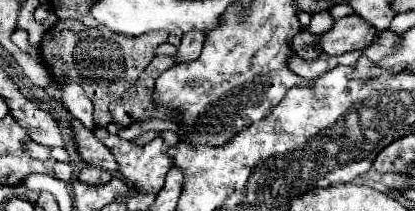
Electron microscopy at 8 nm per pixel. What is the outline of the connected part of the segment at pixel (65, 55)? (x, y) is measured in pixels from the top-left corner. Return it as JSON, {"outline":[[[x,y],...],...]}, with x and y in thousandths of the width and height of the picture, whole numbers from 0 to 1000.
{"outline":[[[140,95],[120,142],[106,152],[106,180],[92,218],[96,275],[111,303],[120,360],[140,408],[193,398],[207,427],[207,455],[227,493],[227,578],[231,597],[255,597],[270,578],[260,502],[265,483],[294,464],[294,445],[328,398],[333,360],[371,275],[371,246],[395,209],[405,152],[357,152],[342,171],[299,171],[275,161],[255,133],[212,133],[193,95]]]}

